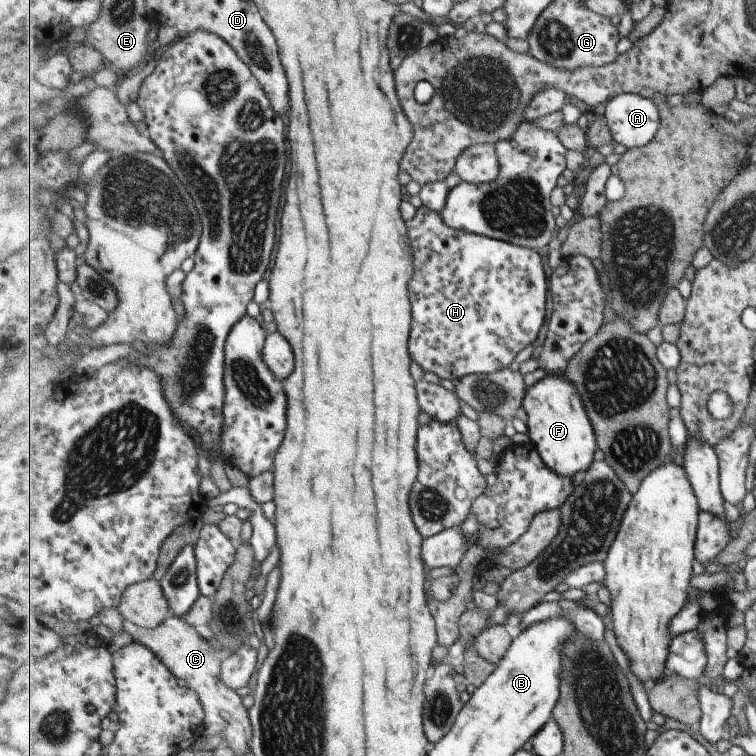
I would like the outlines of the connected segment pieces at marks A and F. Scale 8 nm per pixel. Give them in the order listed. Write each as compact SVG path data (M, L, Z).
M637 93L620 94L601 110L614 143L626 148L641 148L658 136L662 125L659 104Z
M564 374L545 375L543 379L529 386L521 411L531 442L551 470L561 476L573 478L575 474L591 468L598 448L598 435L577 386Z

